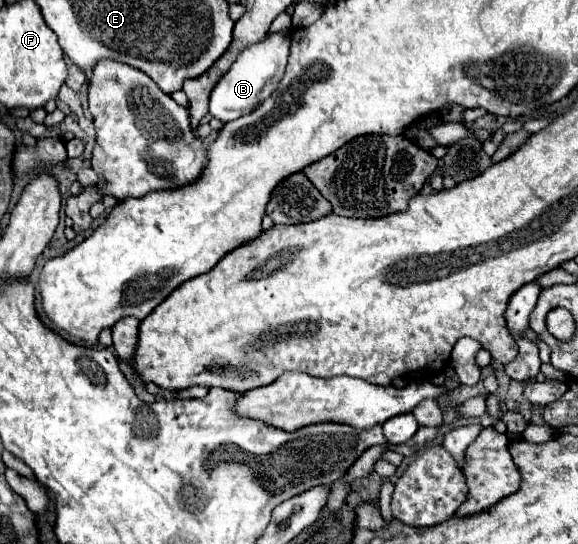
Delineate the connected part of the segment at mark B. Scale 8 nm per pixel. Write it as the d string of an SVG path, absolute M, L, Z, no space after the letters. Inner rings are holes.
M282 30L278 34L266 36L262 42L252 44L244 52L240 52L238 60L230 66L230 72L226 72L212 90L210 114L226 124L244 114L254 112L278 88L278 82L286 70L288 48L290 48L290 36L288 30Z

